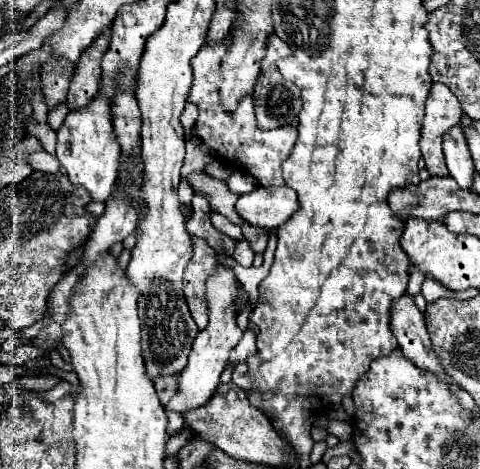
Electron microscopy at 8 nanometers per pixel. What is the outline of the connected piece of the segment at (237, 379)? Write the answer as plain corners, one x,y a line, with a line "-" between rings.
241,362
241,364
235,366
235,370
233,370
233,382
239,388
243,388
243,390
249,390
251,388
251,382
247,378
247,364
245,362

